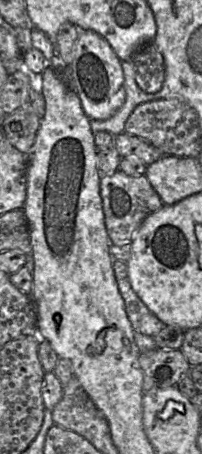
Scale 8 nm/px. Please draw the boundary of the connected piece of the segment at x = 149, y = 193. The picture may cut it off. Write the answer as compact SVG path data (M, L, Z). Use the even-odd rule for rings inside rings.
M119 169L112 175L101 177L100 193L108 236L111 243L118 246L131 243L143 221L164 205L145 174L129 176Z

